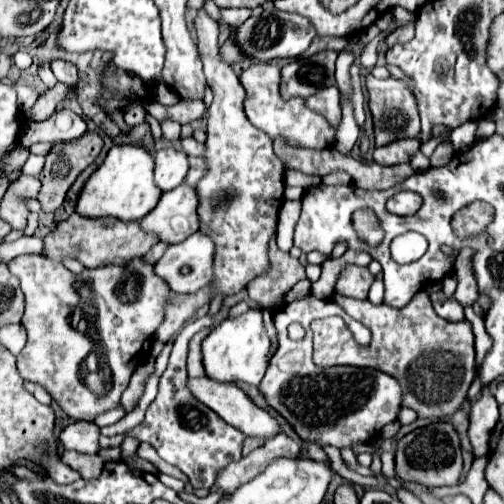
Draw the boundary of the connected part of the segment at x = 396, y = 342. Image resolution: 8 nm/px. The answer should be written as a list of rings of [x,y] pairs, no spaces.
[[[334,293],[332,299],[350,317],[362,321],[372,331],[372,343],[368,347],[356,345],[340,317],[318,319],[312,323],[316,365],[370,367],[394,377],[402,387],[402,405],[414,409],[418,417],[442,419],[460,409],[476,377],[474,333],[466,319],[458,323],[440,319],[432,309],[428,293],[416,293],[416,297],[402,309],[392,309],[384,303],[372,305],[370,301],[352,301],[338,293]]]

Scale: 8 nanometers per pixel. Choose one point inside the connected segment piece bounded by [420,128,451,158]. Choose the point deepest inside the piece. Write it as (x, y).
(427, 149)

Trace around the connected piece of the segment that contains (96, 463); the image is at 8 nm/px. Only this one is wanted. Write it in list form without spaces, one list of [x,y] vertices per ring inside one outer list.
[[[64,451],[60,455],[60,459],[70,465],[74,471],[78,471],[82,475],[82,479],[94,479],[102,473],[104,467],[104,459],[96,453],[96,455],[84,455],[84,453],[76,453],[76,451]]]

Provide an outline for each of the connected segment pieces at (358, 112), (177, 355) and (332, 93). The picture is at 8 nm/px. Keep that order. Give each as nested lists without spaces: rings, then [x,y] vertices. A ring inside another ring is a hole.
[[[358,65],[350,67],[350,81],[352,81],[352,107],[354,107],[354,119],[358,125],[364,123],[364,95],[360,89],[360,75],[358,75]]]
[[[222,307],[216,317],[200,317],[200,319],[190,321],[188,325],[184,325],[184,329],[174,339],[174,349],[172,349],[168,367],[160,377],[160,387],[158,387],[156,399],[150,403],[144,421],[128,433],[128,435],[138,437],[140,441],[148,441],[164,461],[168,461],[170,465],[176,465],[190,479],[194,489],[210,489],[214,485],[216,473],[224,465],[228,465],[232,461],[240,461],[242,445],[246,439],[246,435],[240,429],[228,425],[212,409],[208,409],[206,405],[196,401],[196,397],[192,397],[192,393],[188,393],[188,389],[184,385],[184,379],[188,379],[188,375],[186,375],[188,341],[202,327],[216,325],[226,317],[228,317],[228,307]]]
[[[328,87],[328,89],[322,89],[320,93],[314,93],[312,97],[306,99],[306,107],[320,113],[332,127],[340,125],[342,109],[340,109],[340,91],[338,91],[338,87]]]

